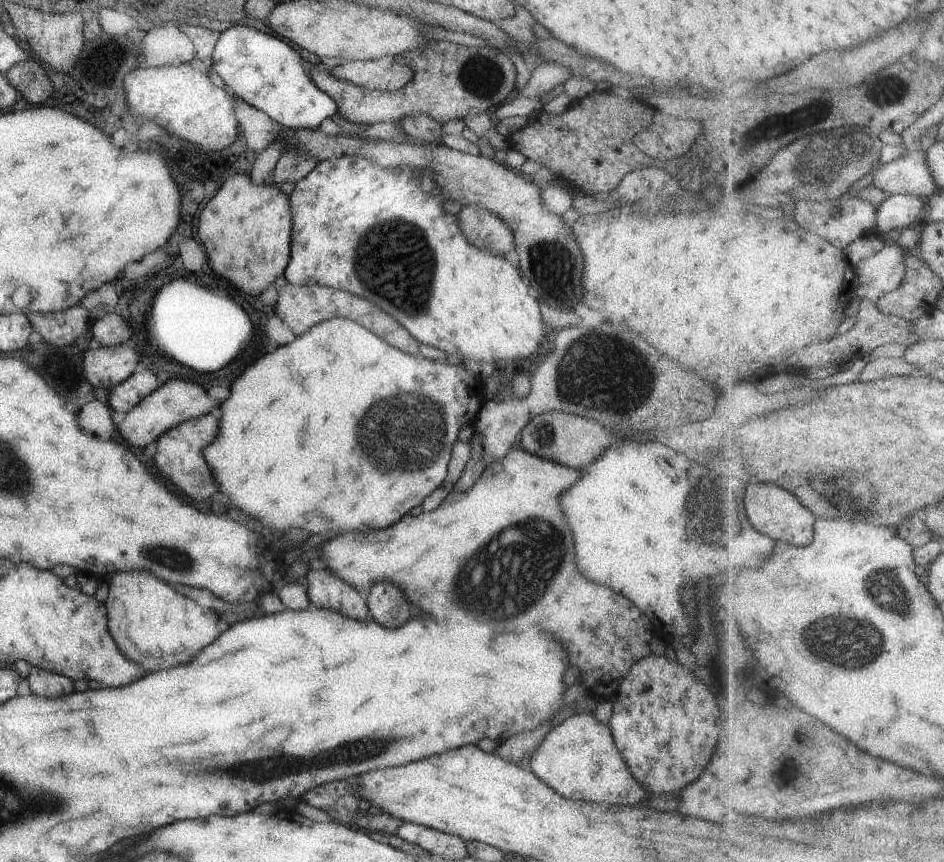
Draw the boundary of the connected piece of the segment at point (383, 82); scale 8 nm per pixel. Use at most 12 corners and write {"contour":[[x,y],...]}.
{"contour":[[384,56],[346,61],[330,74],[378,91],[405,86],[413,71]]}

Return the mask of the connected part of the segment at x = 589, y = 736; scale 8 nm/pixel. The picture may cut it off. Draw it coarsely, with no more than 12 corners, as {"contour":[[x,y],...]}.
{"contour":[[577,712],[524,765],[566,799],[647,796],[609,727]]}

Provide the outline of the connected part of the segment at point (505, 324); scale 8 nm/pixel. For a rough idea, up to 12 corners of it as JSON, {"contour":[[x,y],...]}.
{"contour":[[353,155],[295,184],[285,280],[501,365],[547,336],[505,257],[418,174]]}

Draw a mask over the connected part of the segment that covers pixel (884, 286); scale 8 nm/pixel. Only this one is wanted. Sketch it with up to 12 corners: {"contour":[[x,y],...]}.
{"contour":[[890,243],[854,266],[859,299],[897,290],[907,250]]}

